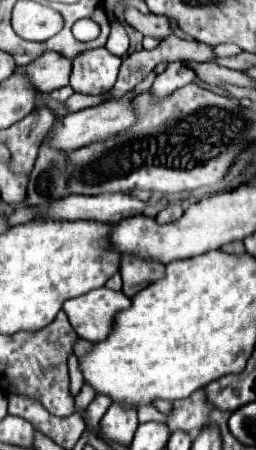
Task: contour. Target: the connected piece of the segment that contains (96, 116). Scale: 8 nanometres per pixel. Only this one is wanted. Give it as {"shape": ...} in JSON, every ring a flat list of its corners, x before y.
{"shape":[[128,91,120,99,108,99,96,107,68,113,64,119,58,119,56,125,48,131,50,145,56,149,74,151,78,147,86,147,88,143,100,143,102,139,110,139,110,135,118,135,118,131,130,129,136,123,136,115,134,115,134,107,132,107,134,97,136,97,136,93]]}

